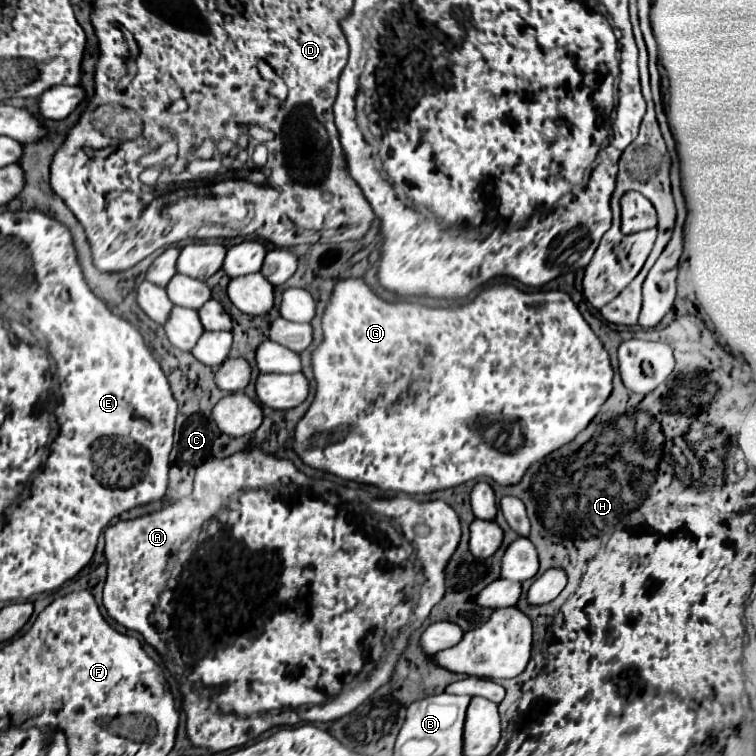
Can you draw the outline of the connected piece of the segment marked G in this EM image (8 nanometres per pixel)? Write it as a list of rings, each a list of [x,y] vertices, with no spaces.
[[[343,278],[335,284],[329,304],[323,312],[323,340],[313,350],[311,364],[313,364],[317,390],[309,410],[295,424],[293,444],[291,444],[301,462],[315,470],[335,474],[343,480],[351,480],[357,484],[371,484],[385,492],[391,490],[391,492],[419,494],[419,496],[429,496],[447,488],[455,488],[477,478],[489,478],[501,486],[515,486],[517,482],[521,482],[529,466],[543,460],[547,454],[559,450],[561,446],[567,446],[567,442],[573,442],[575,436],[591,424],[591,418],[599,414],[607,396],[613,392],[613,374],[615,374],[609,362],[609,352],[603,348],[601,340],[595,336],[591,326],[583,320],[581,312],[577,310],[569,294],[561,290],[527,294],[507,282],[487,284],[477,294],[477,298],[465,306],[427,308],[421,304],[409,304],[407,300],[385,302],[373,292],[373,288],[365,282],[365,278]]]

